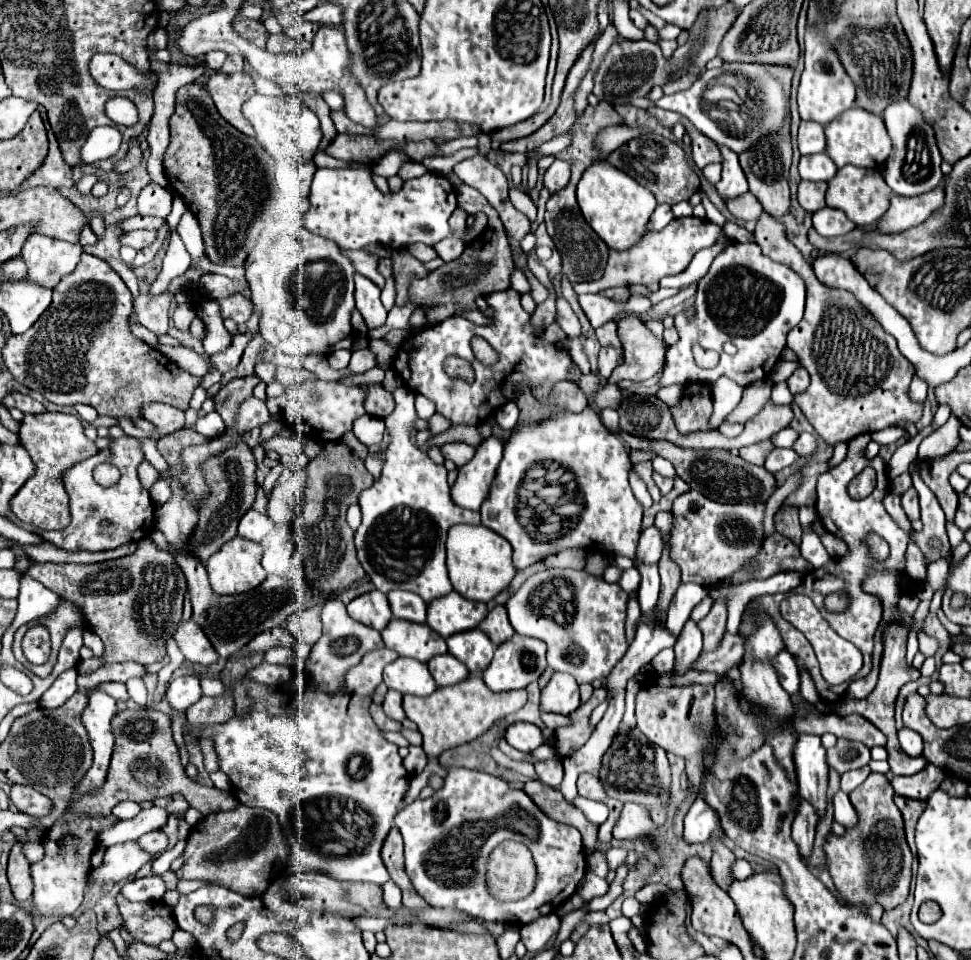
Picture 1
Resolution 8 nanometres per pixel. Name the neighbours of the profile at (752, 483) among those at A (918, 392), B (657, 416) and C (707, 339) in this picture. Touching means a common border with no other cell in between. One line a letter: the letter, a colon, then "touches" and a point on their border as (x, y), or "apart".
A: apart
B: touches (651, 438)
C: apart

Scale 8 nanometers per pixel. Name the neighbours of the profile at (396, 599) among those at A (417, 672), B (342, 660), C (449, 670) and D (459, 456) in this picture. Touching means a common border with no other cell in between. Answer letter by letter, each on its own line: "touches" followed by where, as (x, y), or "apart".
A: apart
B: apart
C: apart
D: apart

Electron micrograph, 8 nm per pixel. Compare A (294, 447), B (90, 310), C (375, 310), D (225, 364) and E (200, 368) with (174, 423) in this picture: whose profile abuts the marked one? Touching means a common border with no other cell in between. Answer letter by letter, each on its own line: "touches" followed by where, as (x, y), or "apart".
A: apart
B: touches (162, 403)
C: apart
D: apart
E: apart

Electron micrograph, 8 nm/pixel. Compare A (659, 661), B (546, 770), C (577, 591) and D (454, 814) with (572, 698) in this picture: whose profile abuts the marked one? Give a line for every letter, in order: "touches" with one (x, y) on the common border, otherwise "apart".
A: apart
B: apart
C: touches (570, 675)
D: apart

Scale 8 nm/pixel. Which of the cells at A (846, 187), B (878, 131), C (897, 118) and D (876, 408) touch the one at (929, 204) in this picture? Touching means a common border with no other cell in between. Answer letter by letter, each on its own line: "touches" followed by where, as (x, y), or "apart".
A: touches (886, 210)
B: apart
C: touches (919, 193)
D: apart

